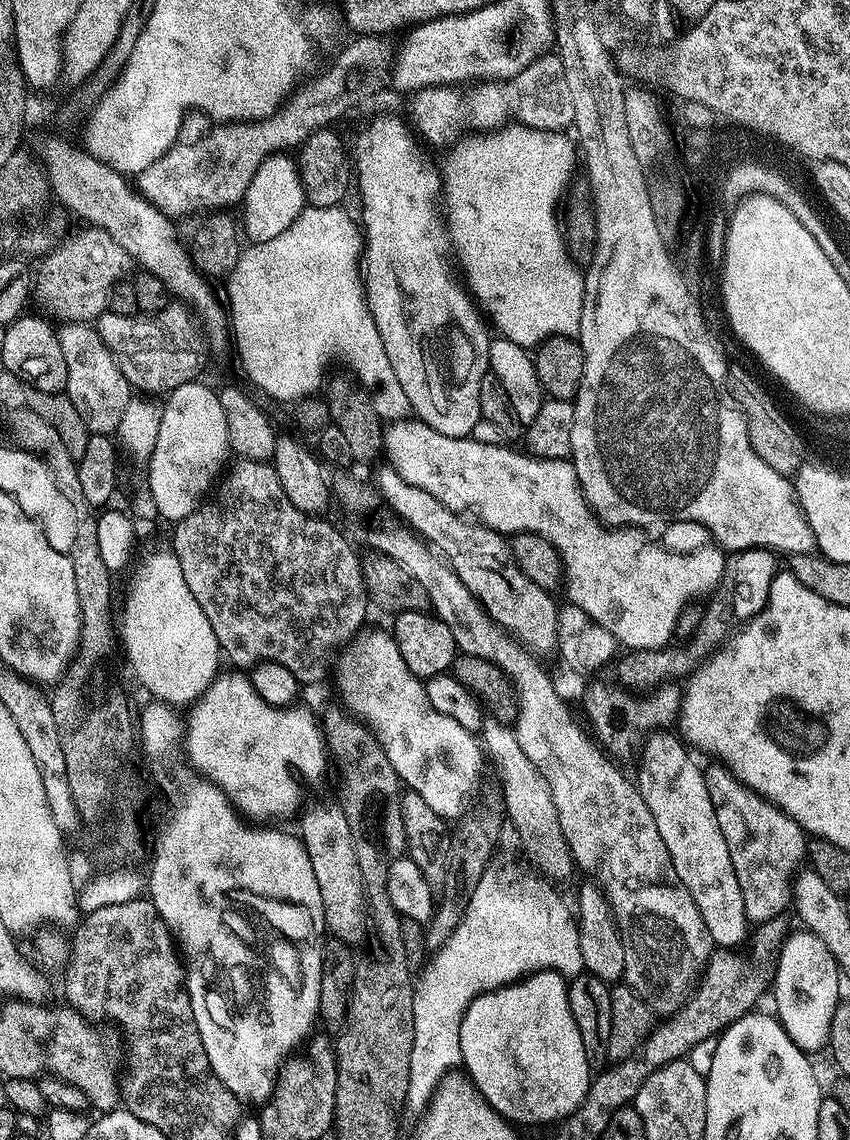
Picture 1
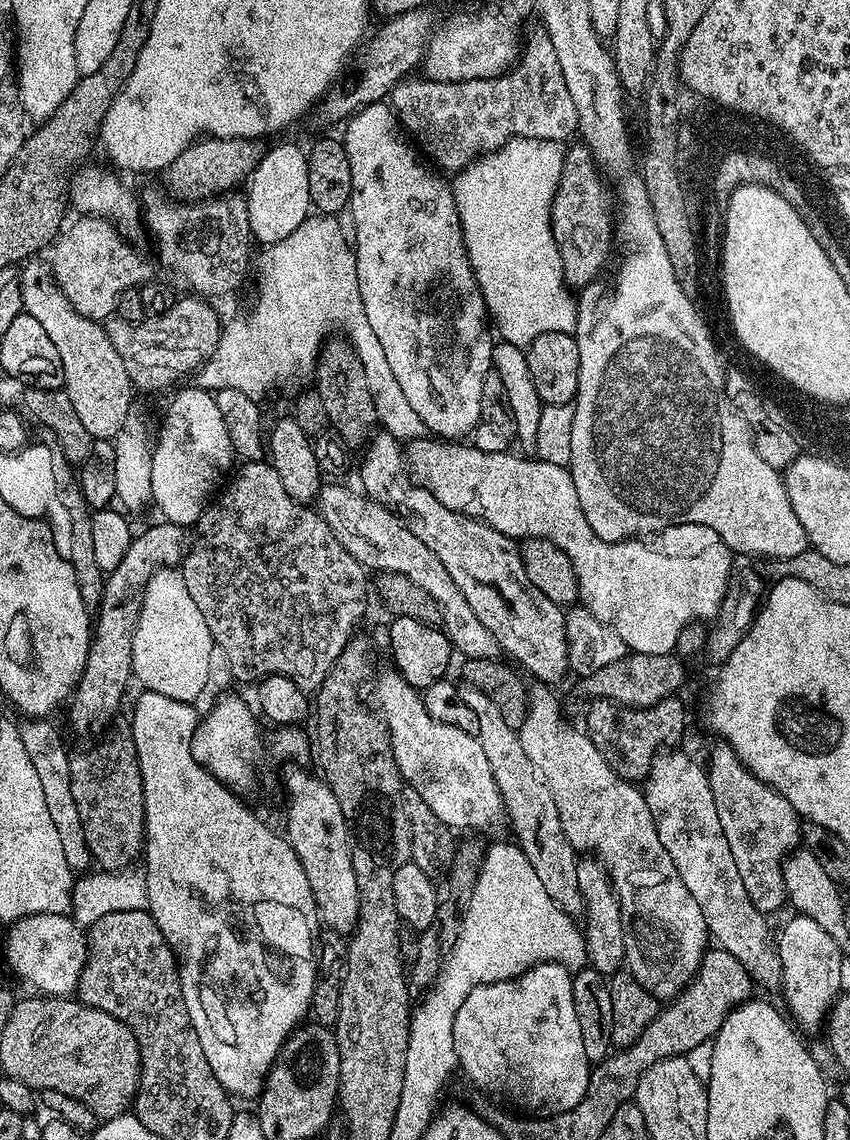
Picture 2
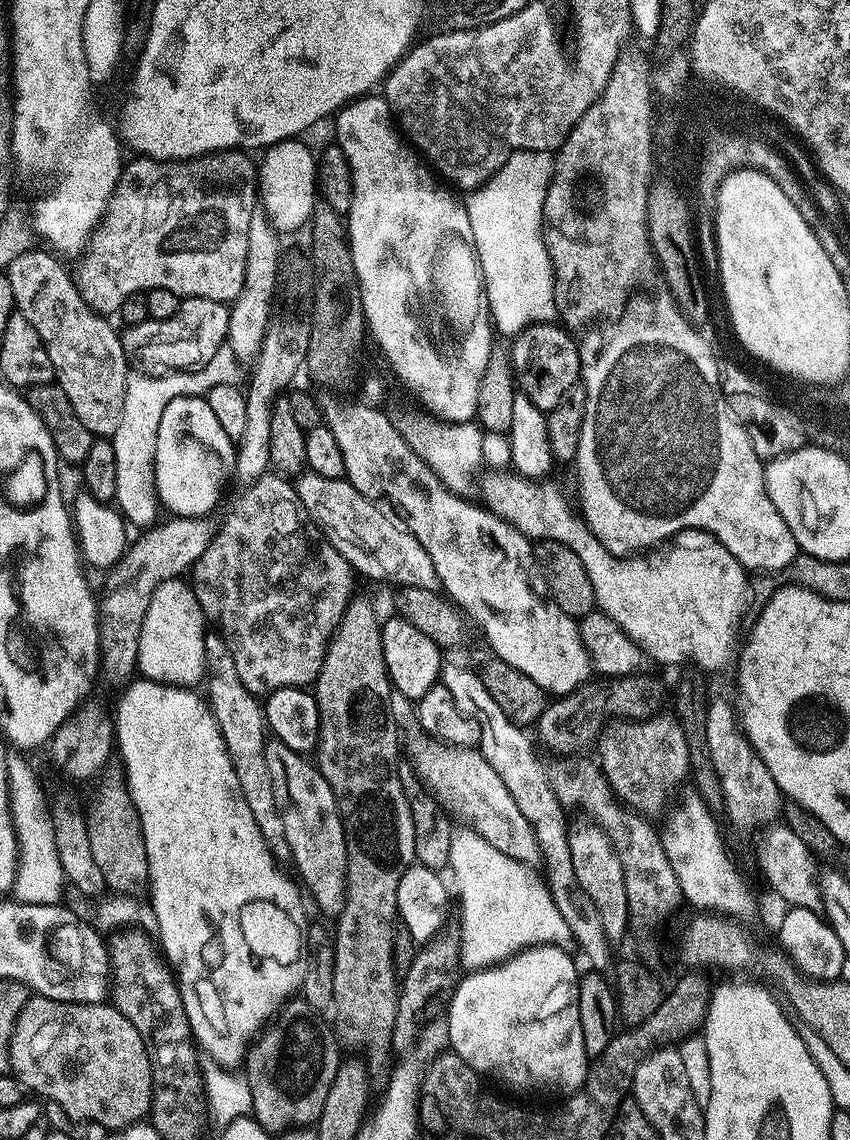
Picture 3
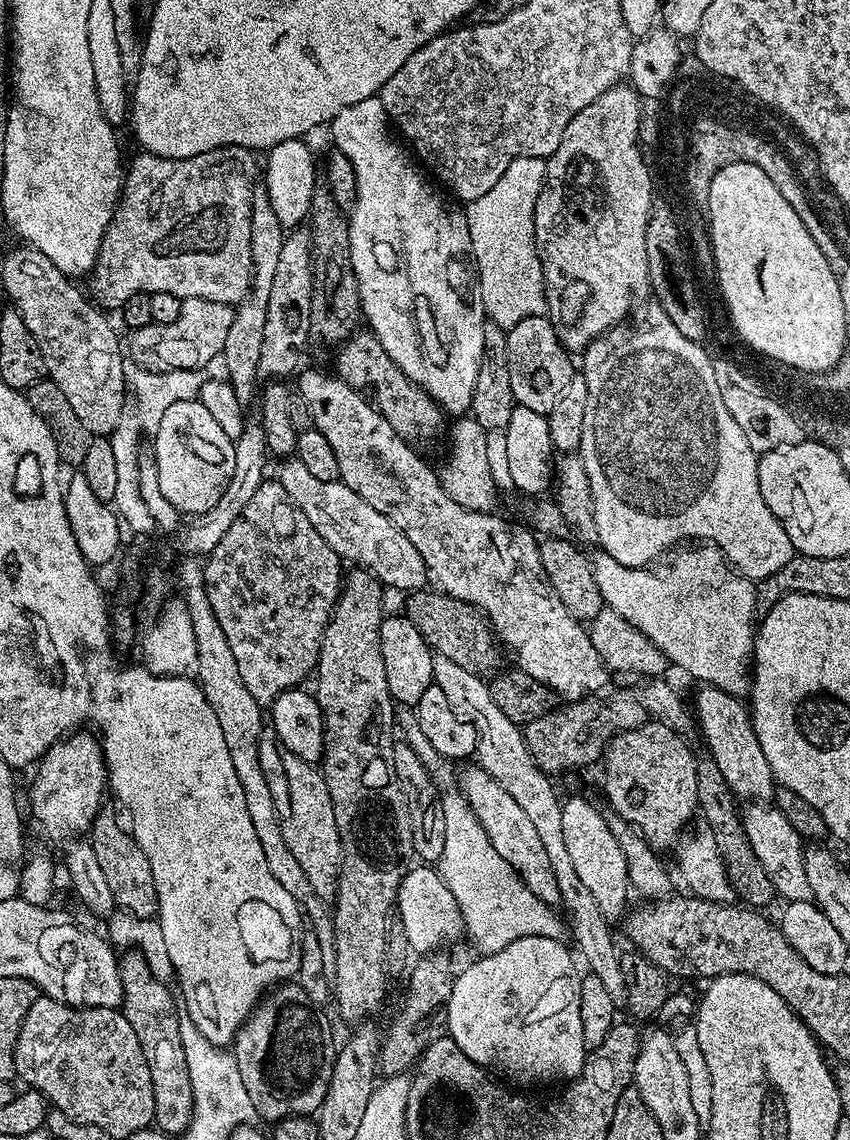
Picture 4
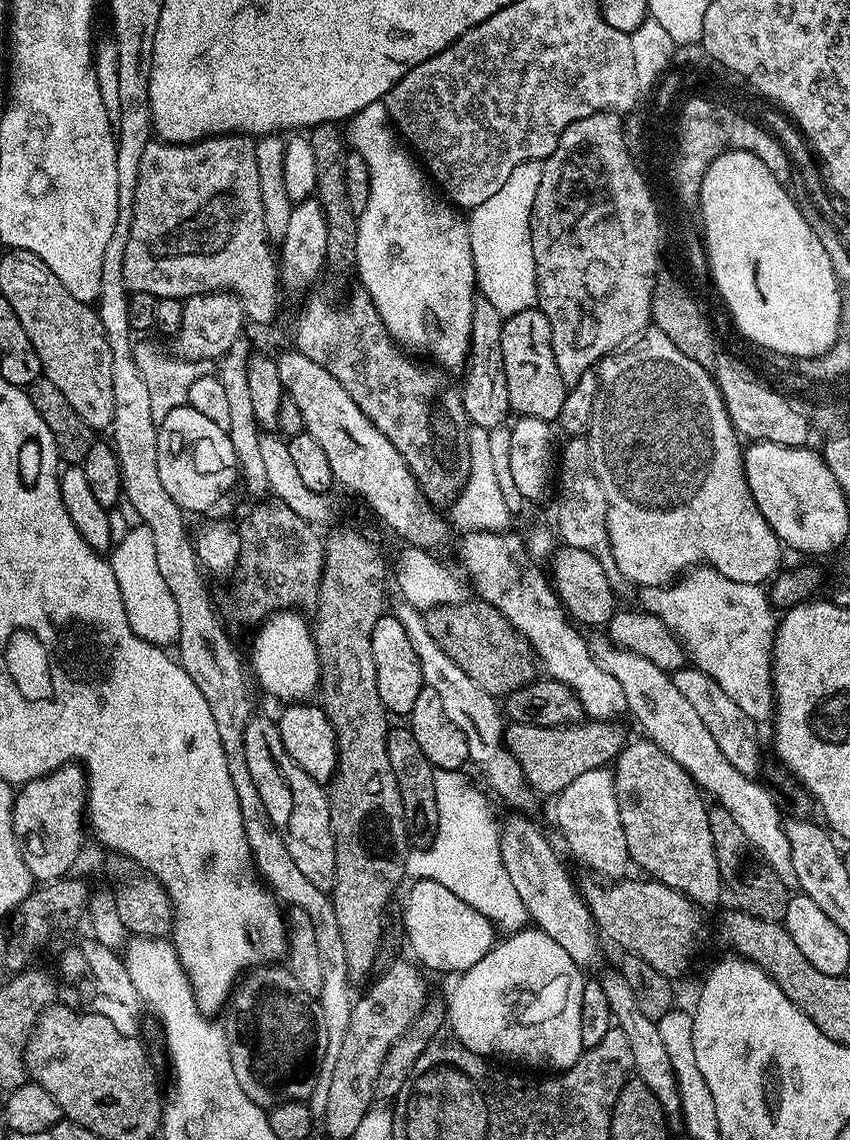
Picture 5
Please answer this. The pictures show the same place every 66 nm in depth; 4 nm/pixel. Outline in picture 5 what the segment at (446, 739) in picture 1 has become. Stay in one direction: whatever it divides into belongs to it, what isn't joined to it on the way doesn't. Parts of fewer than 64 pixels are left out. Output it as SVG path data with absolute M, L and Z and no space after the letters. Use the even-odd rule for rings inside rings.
M516 814L513 820L508 820L505 824L503 821L500 828L500 853L506 866L506 874L510 874L510 882L514 882L514 890L518 890L518 898L522 898L526 906L529 921L546 934L550 934L550 938L554 938L554 942L558 942L558 946L562 946L562 950L566 950L566 954L574 958L581 970L589 970L588 968L594 967L600 960L600 948L596 945L598 929L593 921L592 912L584 903L574 882L572 884L568 878L568 872L564 869L559 854L552 849L551 842L530 821L522 820L520 817L522 816Z

